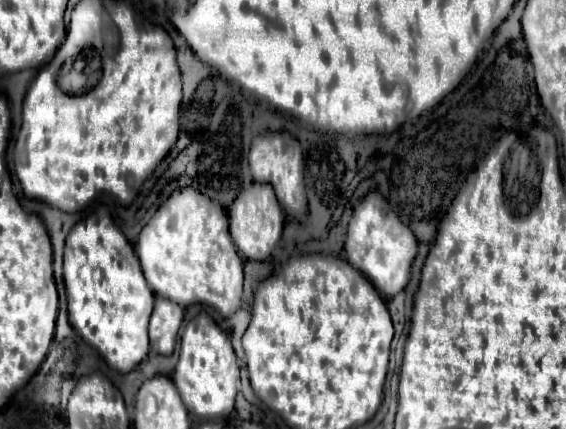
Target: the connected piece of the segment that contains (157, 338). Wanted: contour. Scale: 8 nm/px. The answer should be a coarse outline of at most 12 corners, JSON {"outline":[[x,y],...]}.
{"outline":[[157,298],[149,322],[151,350],[169,356],[183,308]]}

